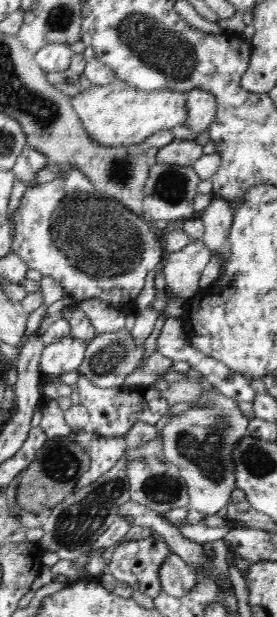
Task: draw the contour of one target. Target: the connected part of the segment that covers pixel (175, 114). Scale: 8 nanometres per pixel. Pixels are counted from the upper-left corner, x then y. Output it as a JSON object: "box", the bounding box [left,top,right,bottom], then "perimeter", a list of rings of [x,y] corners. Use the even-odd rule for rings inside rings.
{"box":[70,79,187,148],"perimeter":[[[119,79],[107,85],[91,85],[89,89],[70,98],[70,102],[90,139],[112,148],[142,144],[152,133],[172,130],[177,125],[184,125],[187,119],[185,93],[168,89],[141,91]]]}

